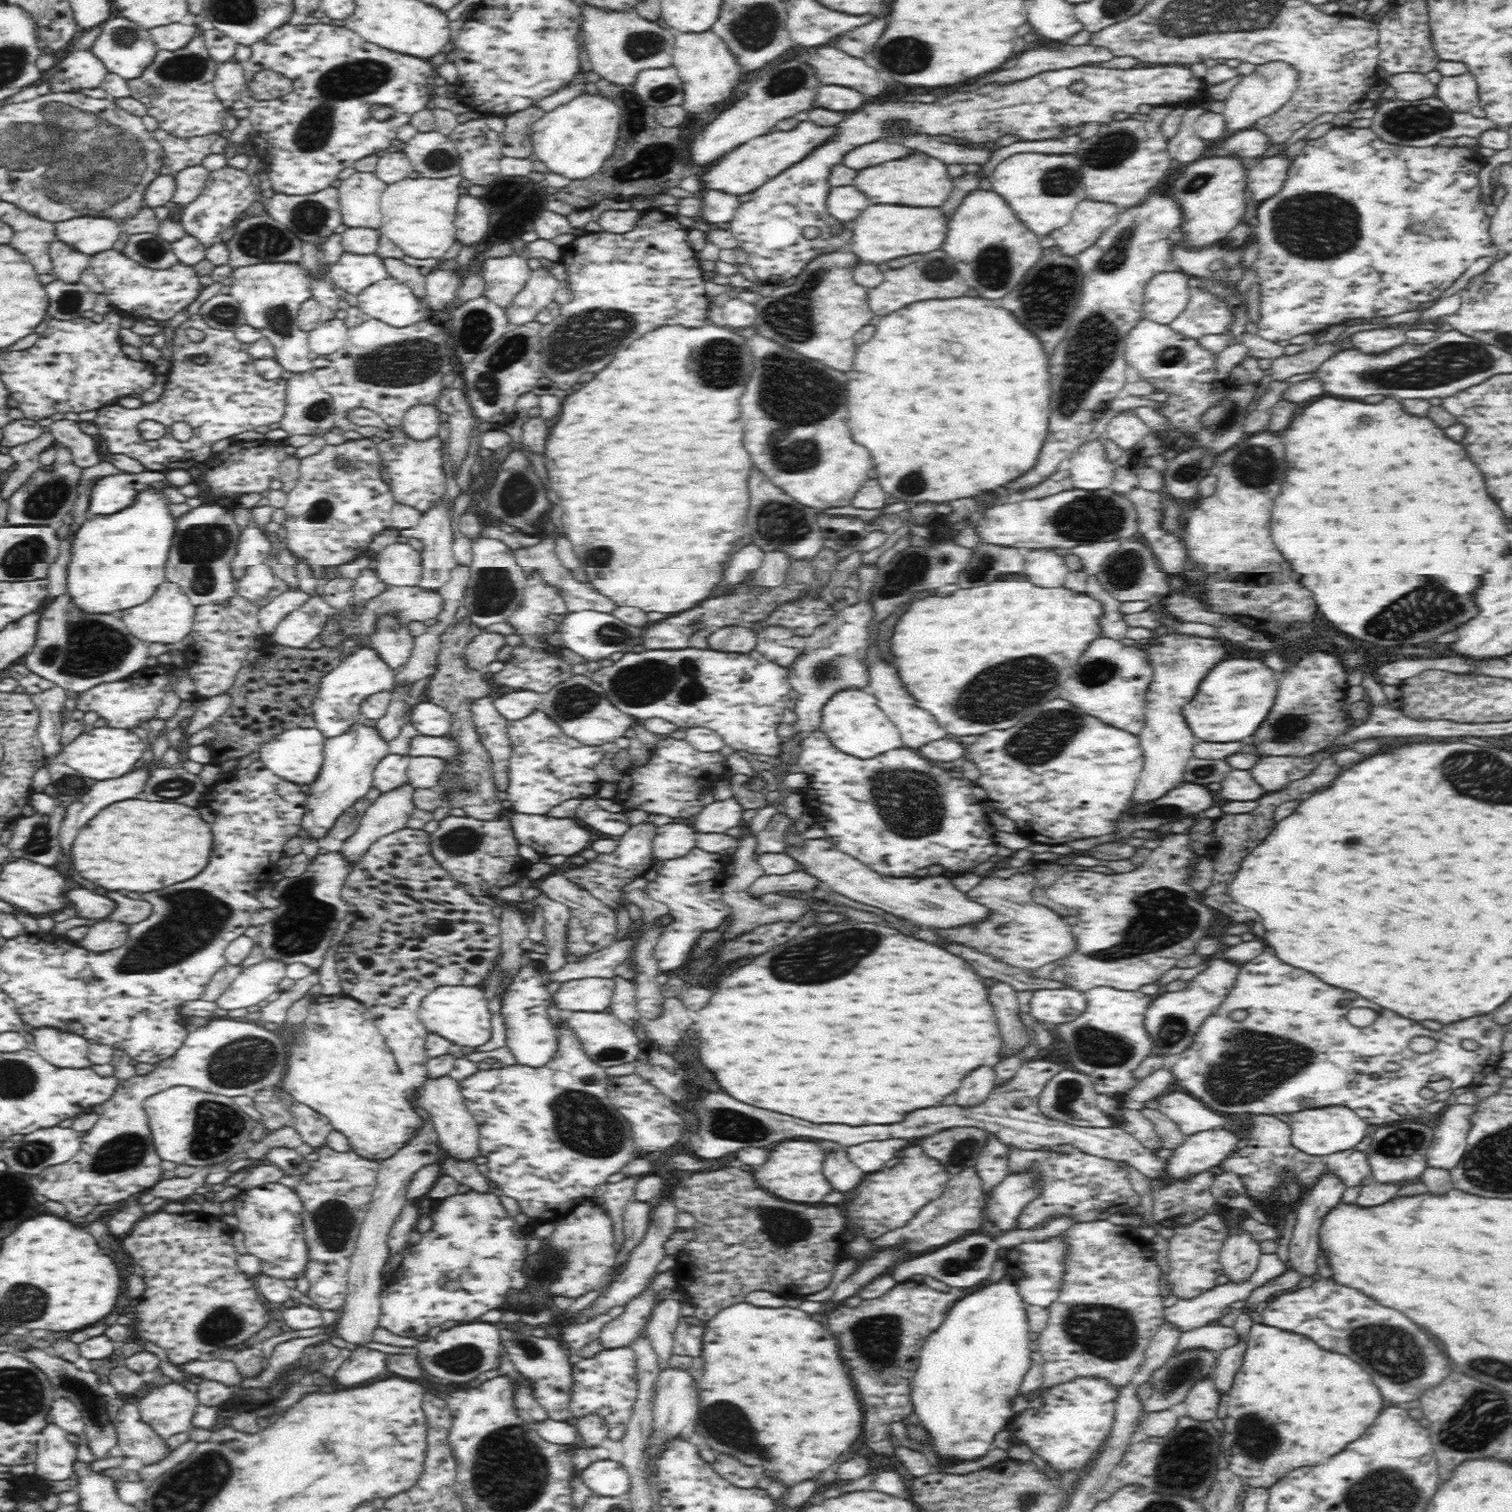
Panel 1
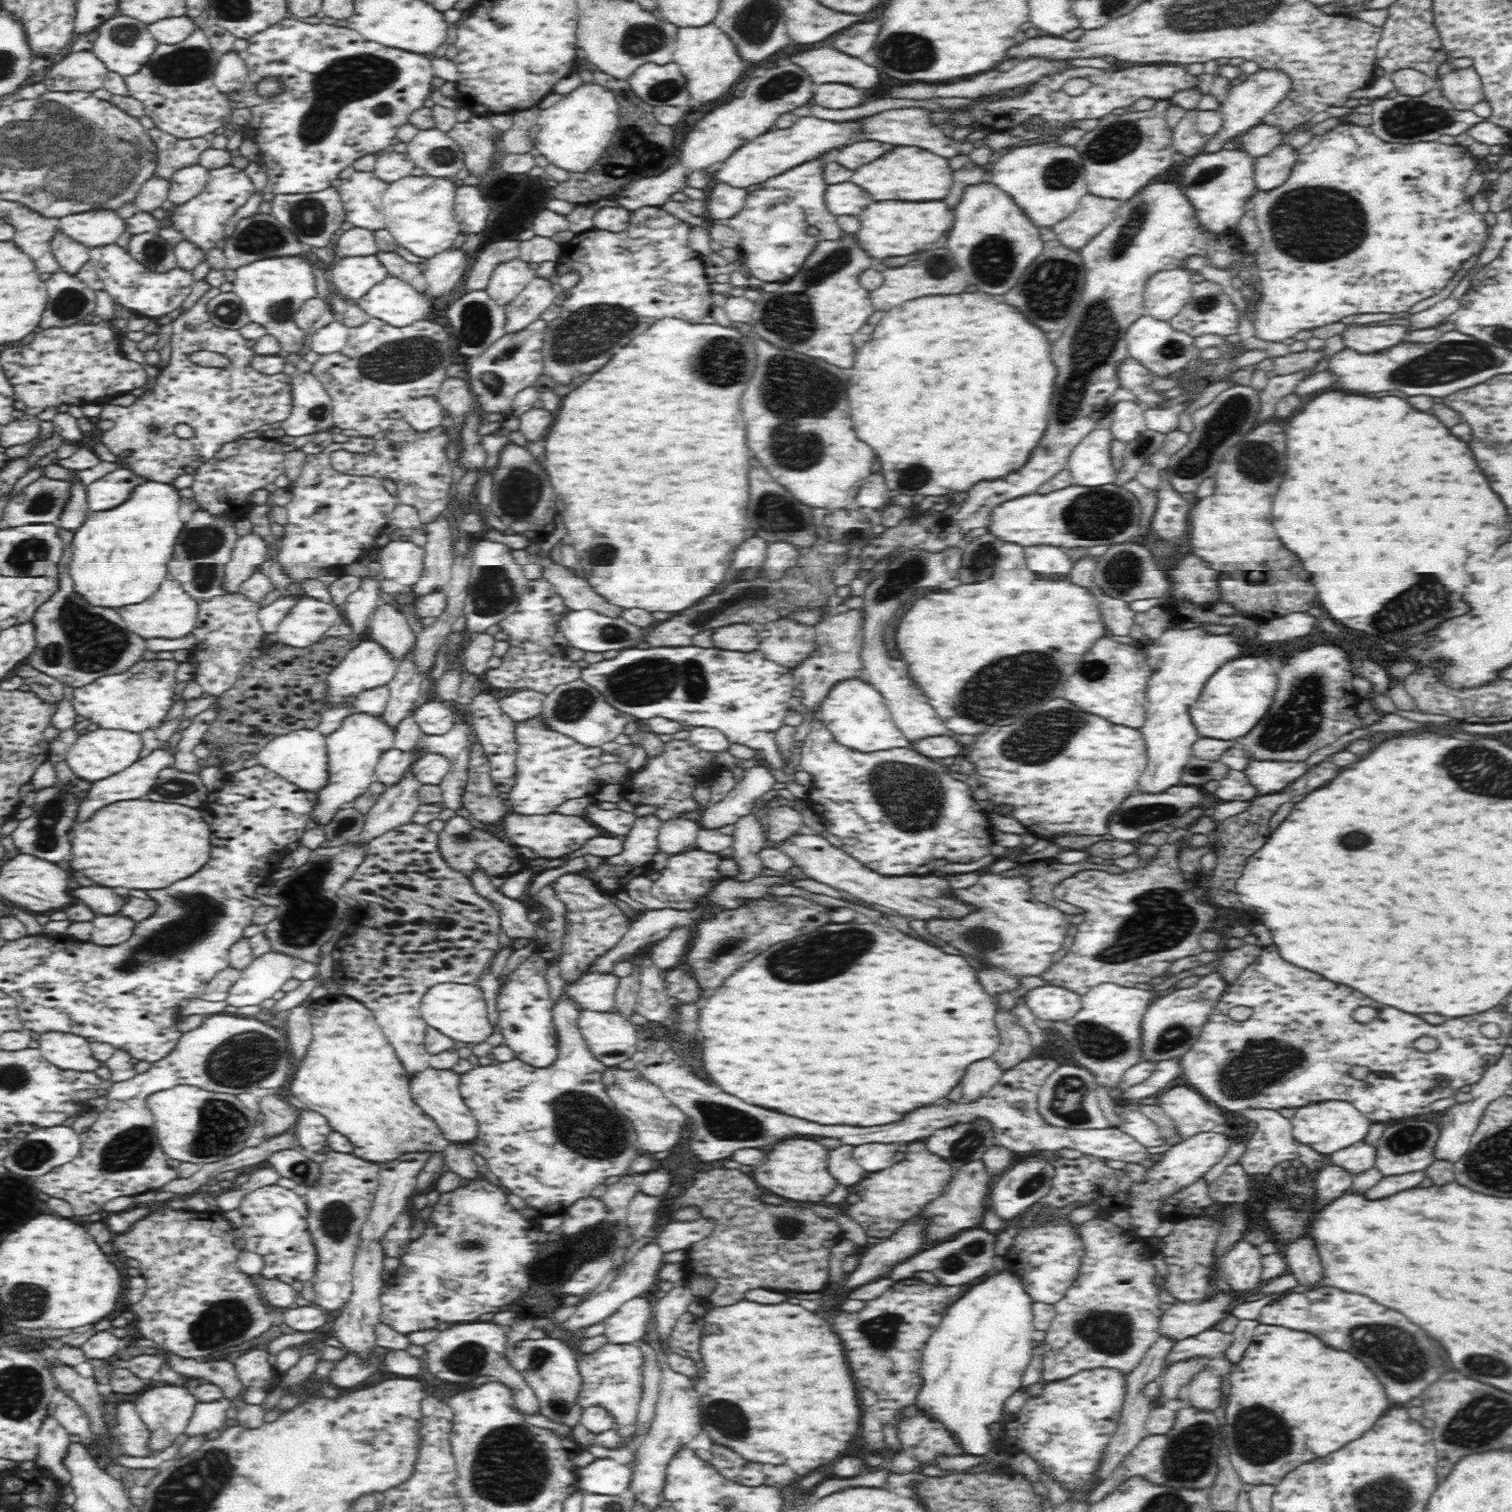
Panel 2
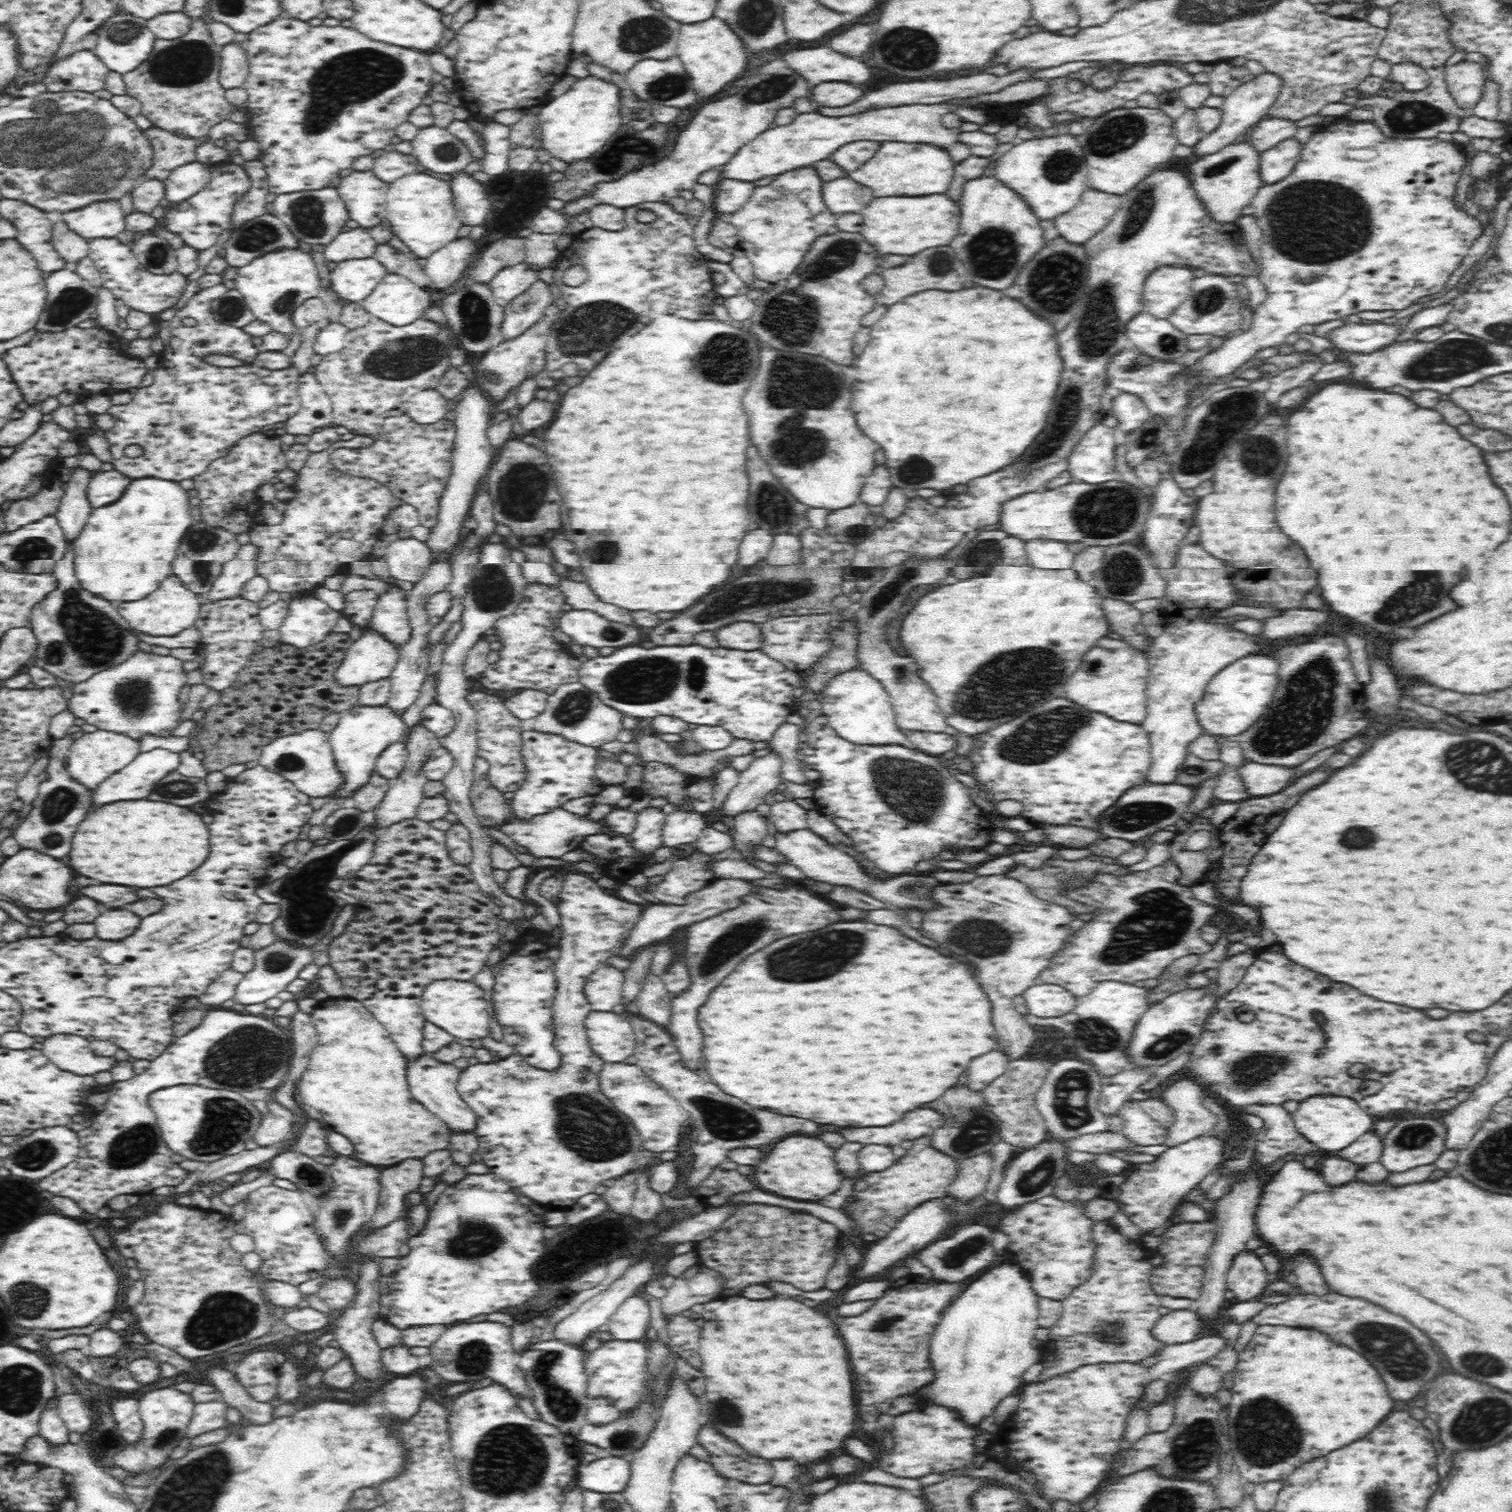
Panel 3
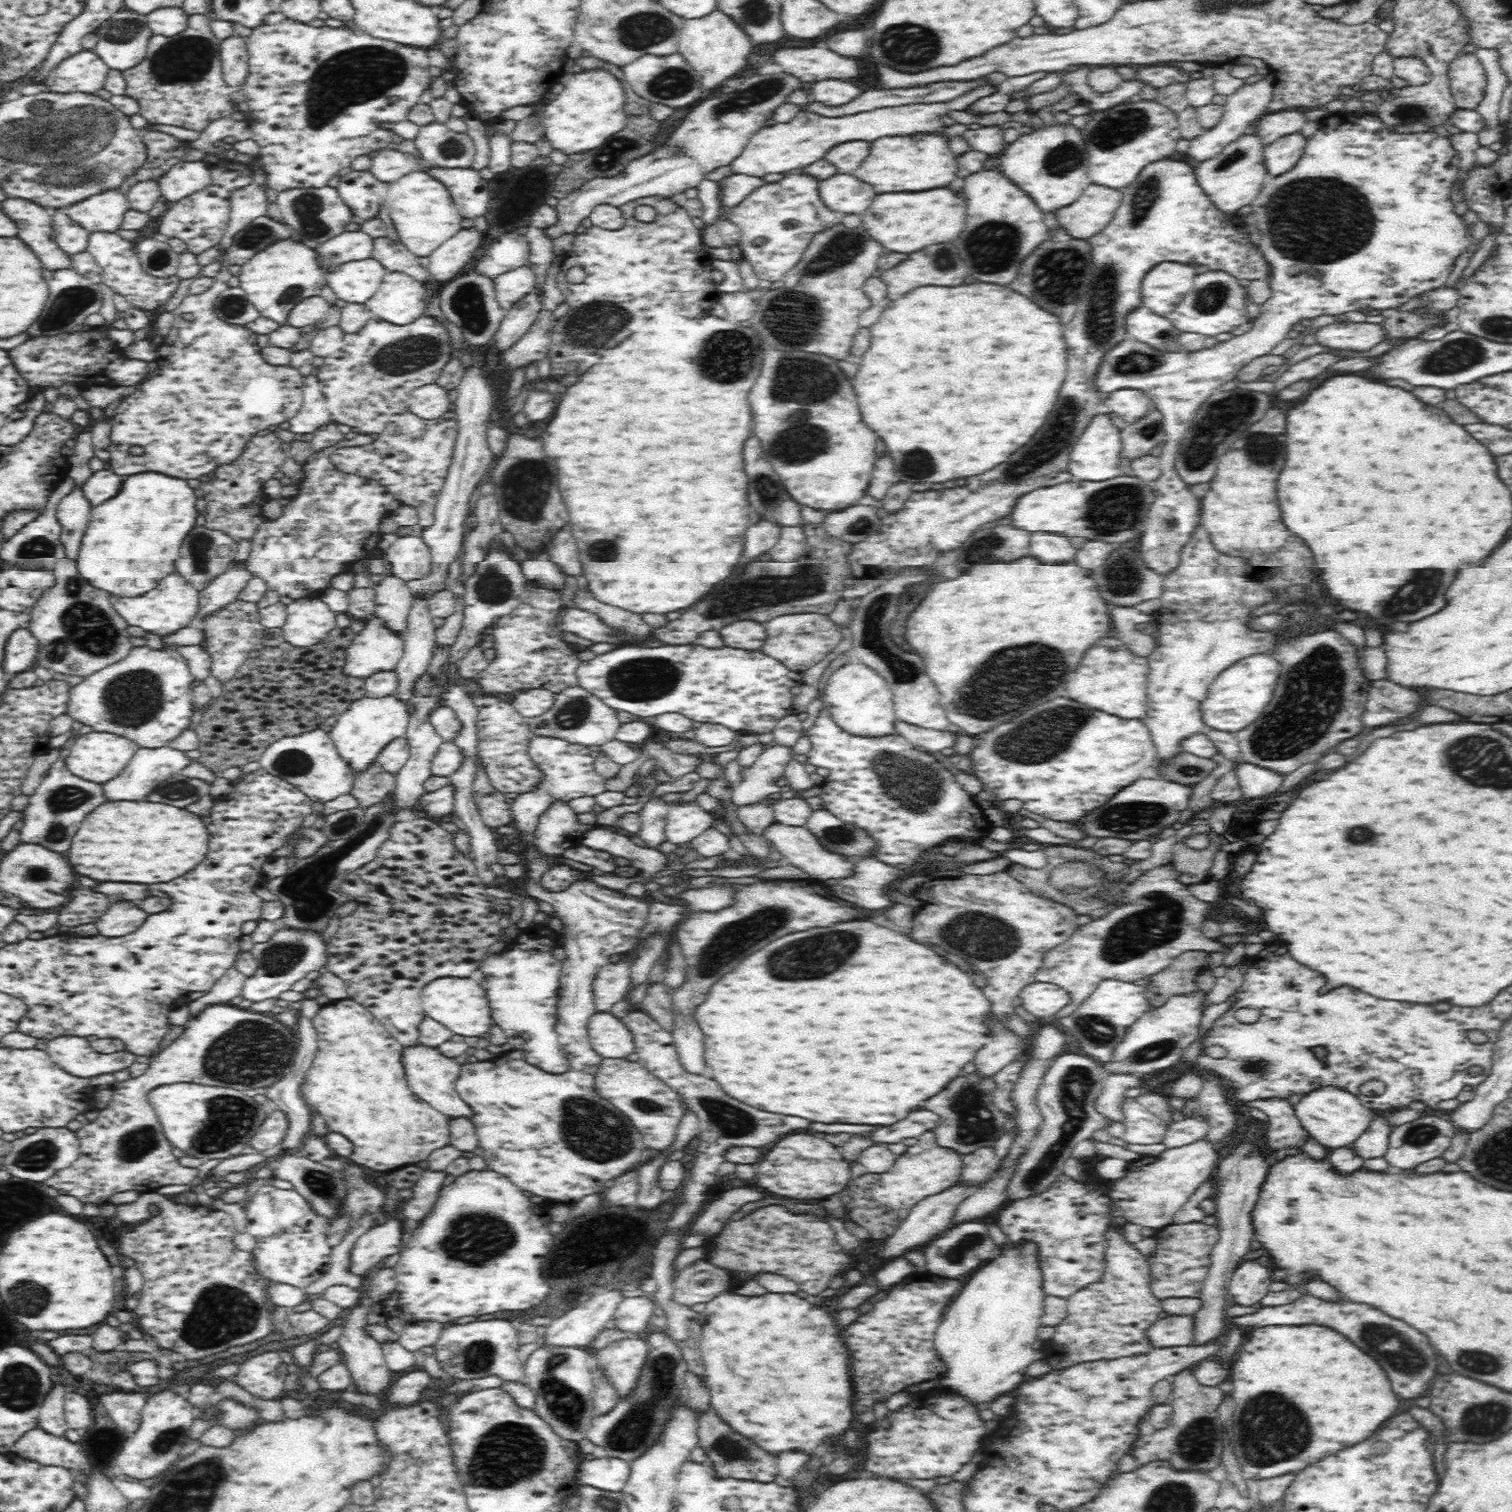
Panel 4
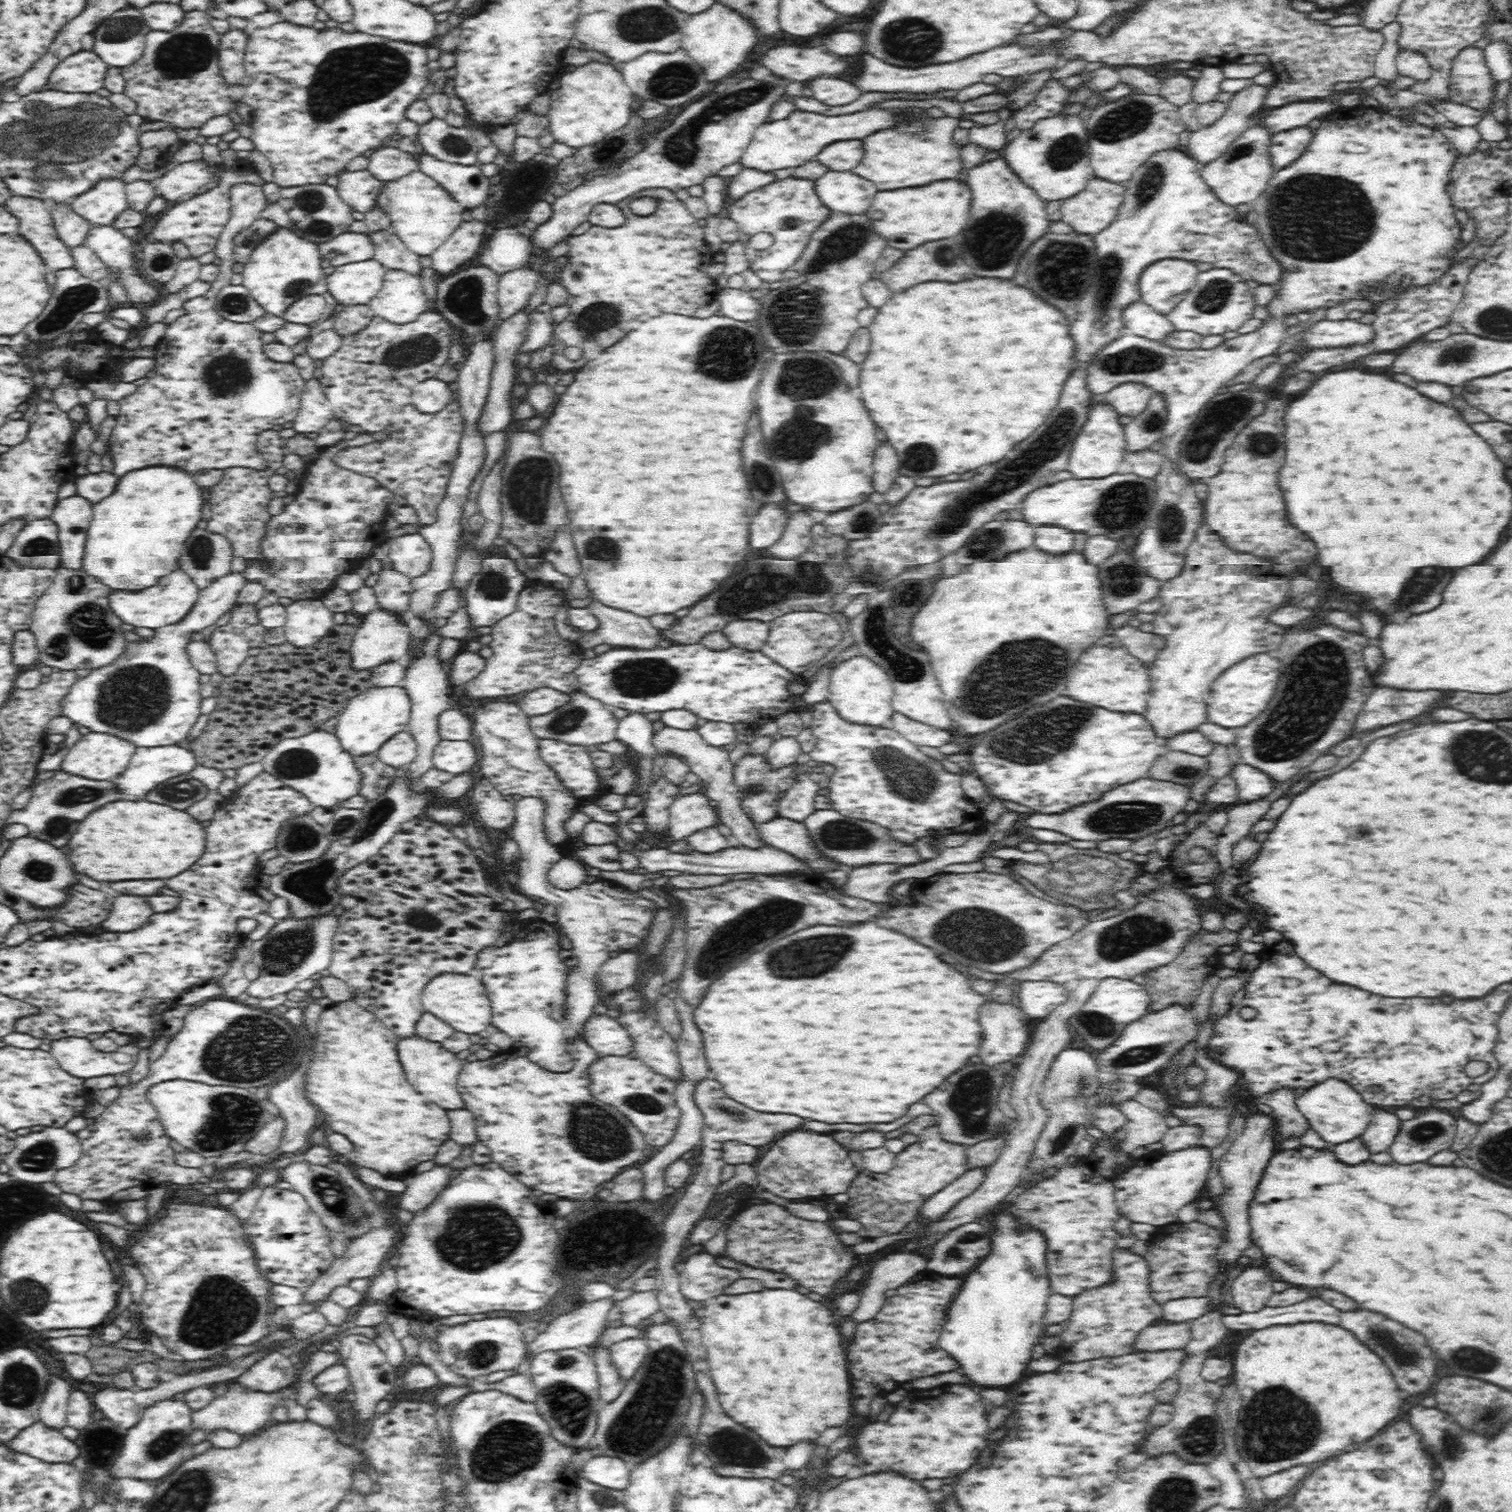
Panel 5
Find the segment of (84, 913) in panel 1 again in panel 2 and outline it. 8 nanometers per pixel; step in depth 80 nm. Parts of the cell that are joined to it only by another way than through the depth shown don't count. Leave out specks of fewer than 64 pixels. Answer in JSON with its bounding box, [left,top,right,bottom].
[72,888,122,916]

